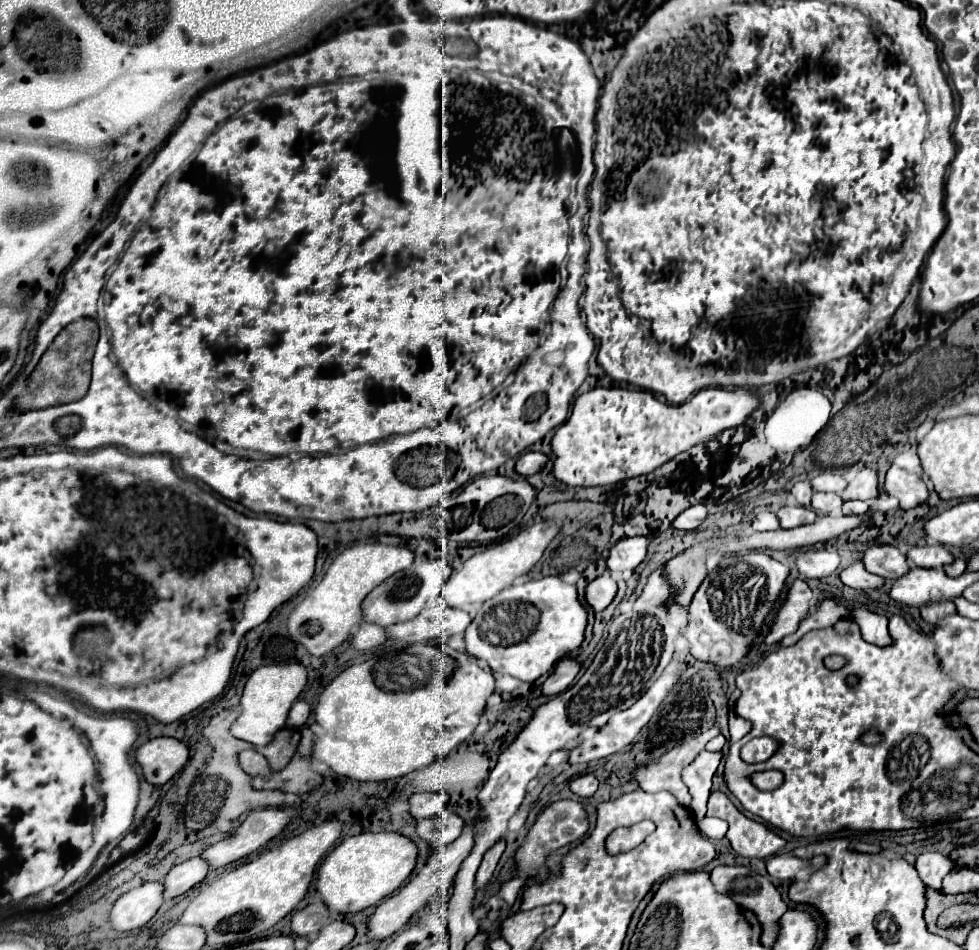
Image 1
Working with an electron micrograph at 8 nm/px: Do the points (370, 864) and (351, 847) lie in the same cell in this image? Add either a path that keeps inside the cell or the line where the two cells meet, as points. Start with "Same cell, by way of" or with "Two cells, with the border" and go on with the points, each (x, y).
Same cell, by way of (362, 863)

